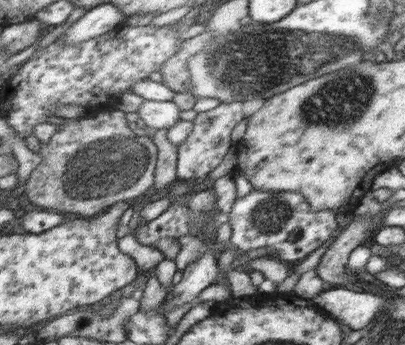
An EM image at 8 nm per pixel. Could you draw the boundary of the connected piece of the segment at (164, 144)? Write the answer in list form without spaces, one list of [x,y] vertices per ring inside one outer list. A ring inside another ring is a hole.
[[[169,128],[155,130],[155,143],[159,146],[159,164],[155,166],[155,191],[167,189],[178,175],[178,147],[169,141]]]

